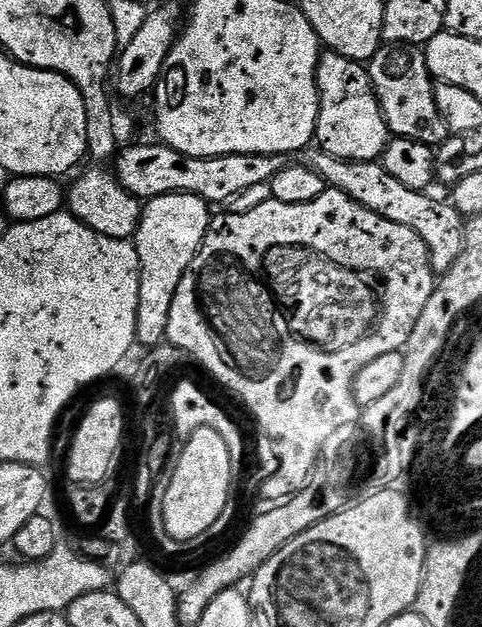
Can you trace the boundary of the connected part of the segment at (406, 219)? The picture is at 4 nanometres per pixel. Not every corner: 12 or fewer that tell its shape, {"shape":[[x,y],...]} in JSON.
{"shape":[[310,148],[301,165],[364,208],[412,228],[441,276],[464,244],[449,201],[404,188],[377,162]]}

